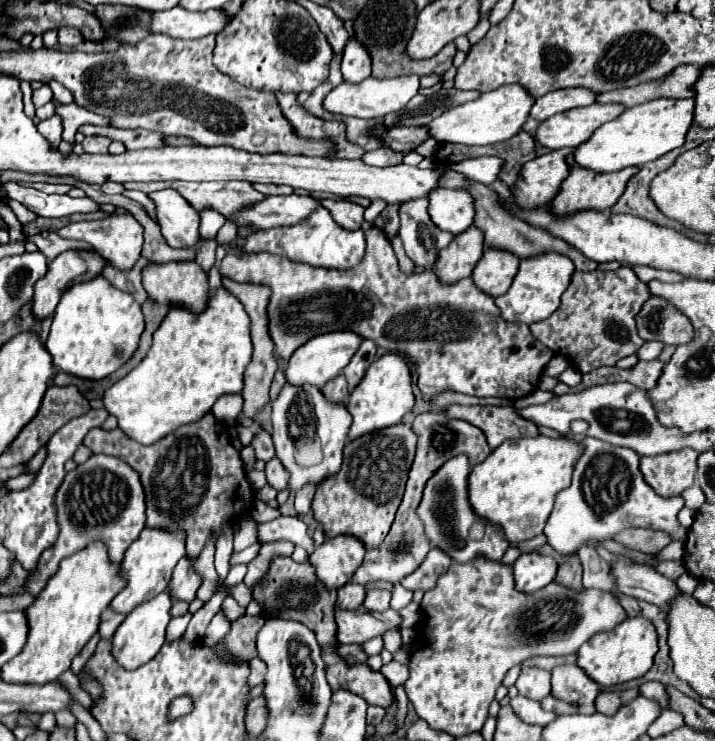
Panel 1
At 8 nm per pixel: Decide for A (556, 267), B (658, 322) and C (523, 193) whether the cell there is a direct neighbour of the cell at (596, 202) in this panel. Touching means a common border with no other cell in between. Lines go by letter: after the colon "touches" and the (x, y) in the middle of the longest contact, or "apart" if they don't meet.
A: apart
B: apart
C: touches (560, 186)

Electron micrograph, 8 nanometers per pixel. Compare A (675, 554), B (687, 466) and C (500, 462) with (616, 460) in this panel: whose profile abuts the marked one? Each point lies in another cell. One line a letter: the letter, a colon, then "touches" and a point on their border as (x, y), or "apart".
A: touches (677, 540)
B: touches (652, 488)
C: touches (565, 487)

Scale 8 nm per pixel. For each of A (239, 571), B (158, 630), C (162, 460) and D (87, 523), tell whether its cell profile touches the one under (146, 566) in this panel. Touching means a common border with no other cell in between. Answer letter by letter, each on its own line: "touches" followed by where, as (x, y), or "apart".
A: apart
B: touches (145, 601)
C: touches (171, 531)
D: touches (131, 543)

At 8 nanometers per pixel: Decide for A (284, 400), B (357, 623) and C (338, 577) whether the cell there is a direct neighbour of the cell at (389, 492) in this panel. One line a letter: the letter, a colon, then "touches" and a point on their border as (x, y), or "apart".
A: touches (340, 466)
B: apart
C: touches (353, 536)

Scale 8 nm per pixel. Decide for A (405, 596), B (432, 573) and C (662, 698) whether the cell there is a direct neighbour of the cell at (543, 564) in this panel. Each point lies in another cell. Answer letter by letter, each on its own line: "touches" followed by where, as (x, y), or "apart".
A: apart
B: apart
C: apart

